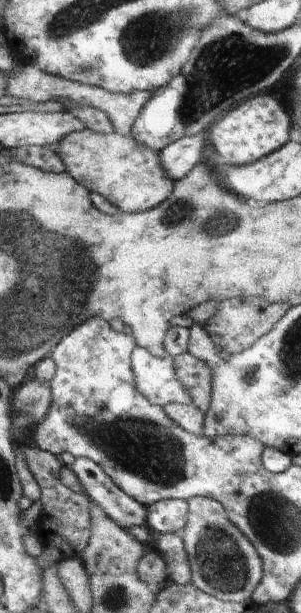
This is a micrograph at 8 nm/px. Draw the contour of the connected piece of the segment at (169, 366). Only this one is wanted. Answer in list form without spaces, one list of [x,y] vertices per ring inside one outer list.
[[[137,346],[131,355],[131,368],[135,375],[135,387],[153,405],[165,407],[176,402],[190,405],[191,397],[174,371],[171,355],[155,356],[143,347]]]

